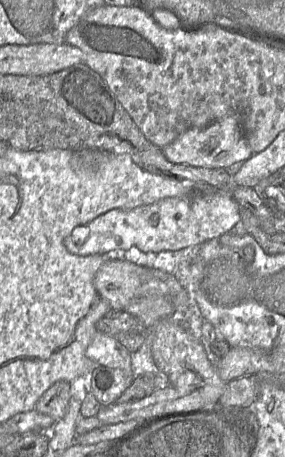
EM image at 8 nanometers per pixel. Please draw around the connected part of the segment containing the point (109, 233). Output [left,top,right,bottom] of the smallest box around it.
[64,190,240,255]

